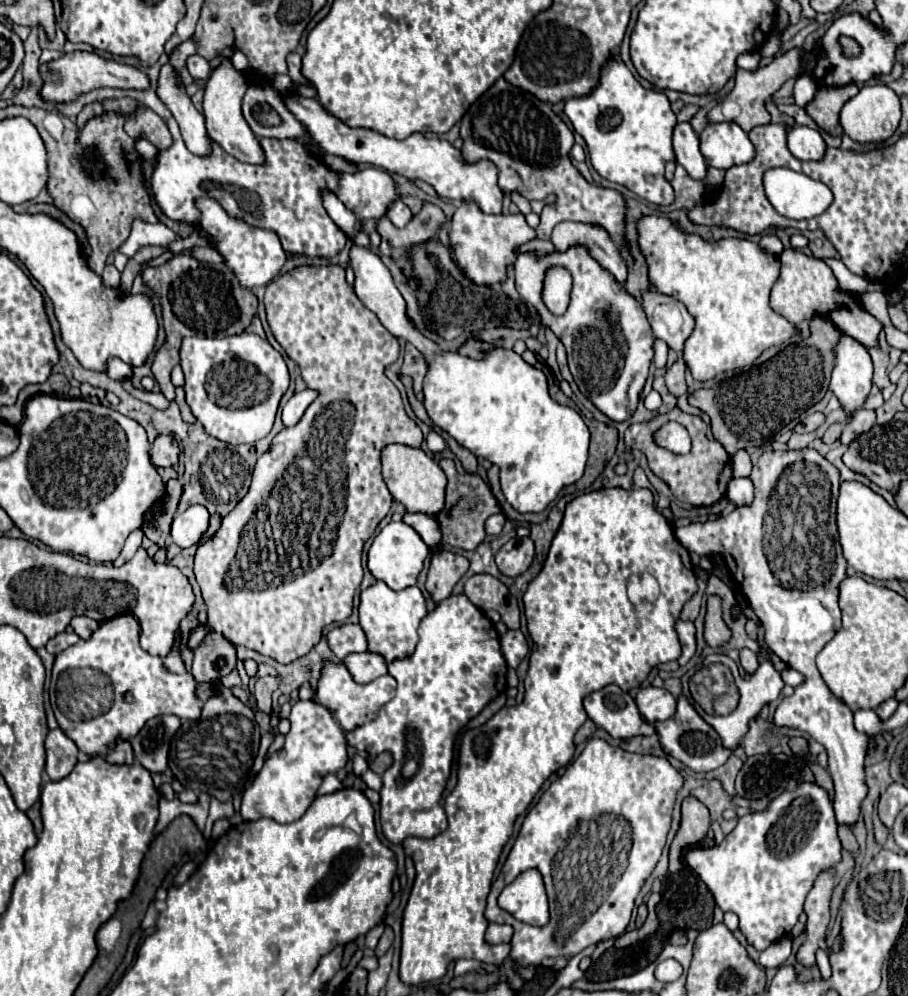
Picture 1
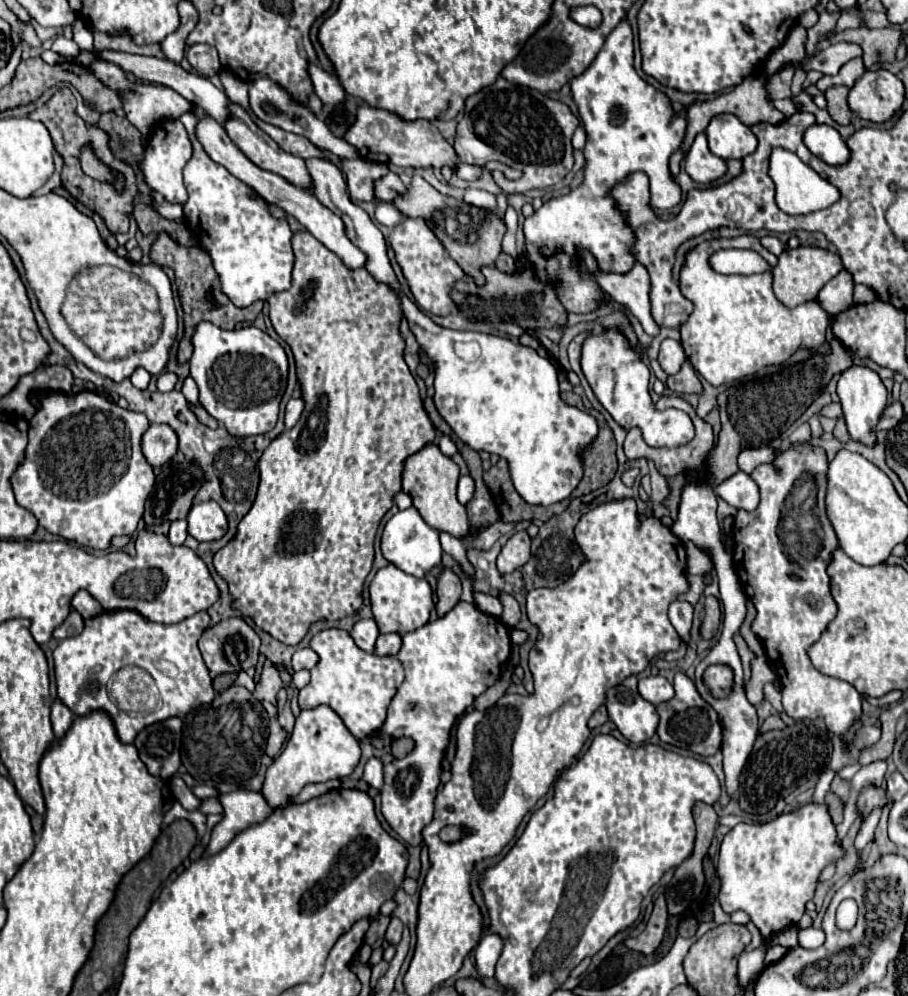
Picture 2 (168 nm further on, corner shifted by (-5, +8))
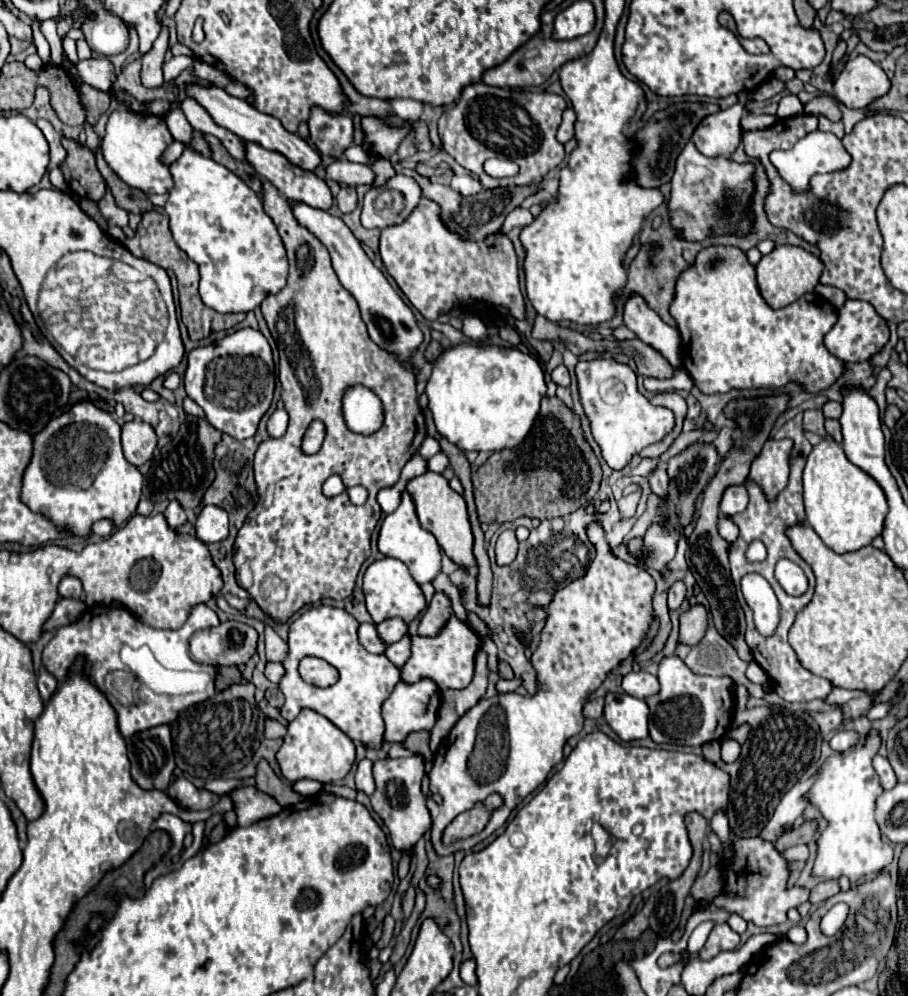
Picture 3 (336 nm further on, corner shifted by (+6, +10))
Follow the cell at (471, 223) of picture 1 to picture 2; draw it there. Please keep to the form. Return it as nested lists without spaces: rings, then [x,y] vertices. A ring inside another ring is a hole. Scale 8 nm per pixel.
[[[467,188],[465,190],[465,198],[467,204],[483,208],[483,210],[495,210],[497,208],[497,200],[493,194],[485,192],[485,190],[477,190],[477,188]]]

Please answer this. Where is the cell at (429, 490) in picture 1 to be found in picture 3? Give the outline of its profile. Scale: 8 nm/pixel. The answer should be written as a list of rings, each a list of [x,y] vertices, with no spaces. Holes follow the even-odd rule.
[[[430,470],[426,474],[414,478],[406,488],[416,502],[416,512],[418,512],[422,528],[428,530],[430,534],[434,534],[434,538],[438,540],[438,544],[446,552],[446,556],[464,570],[476,568],[476,558],[472,554],[474,536],[472,536],[472,530],[470,530],[464,498],[448,486],[448,480],[442,474],[436,474],[436,472],[430,472]]]

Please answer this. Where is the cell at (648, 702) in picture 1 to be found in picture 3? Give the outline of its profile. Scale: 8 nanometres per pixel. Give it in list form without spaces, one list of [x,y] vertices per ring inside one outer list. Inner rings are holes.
[[[630,672],[622,678],[622,688],[626,694],[634,698],[648,698],[660,690],[658,678],[648,672]]]

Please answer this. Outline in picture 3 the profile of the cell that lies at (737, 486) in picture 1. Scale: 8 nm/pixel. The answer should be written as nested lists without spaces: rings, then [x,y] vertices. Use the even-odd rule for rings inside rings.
[[[730,486],[724,492],[724,498],[720,502],[720,512],[724,516],[734,516],[742,512],[748,506],[748,492],[744,486]]]

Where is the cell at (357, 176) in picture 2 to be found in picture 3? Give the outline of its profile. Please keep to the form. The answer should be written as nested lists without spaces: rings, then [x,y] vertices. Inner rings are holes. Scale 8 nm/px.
[[[342,188],[340,192],[338,192],[338,196],[336,196],[336,200],[338,200],[338,208],[342,210],[342,212],[352,212],[354,208],[356,208],[356,190],[354,188]]]

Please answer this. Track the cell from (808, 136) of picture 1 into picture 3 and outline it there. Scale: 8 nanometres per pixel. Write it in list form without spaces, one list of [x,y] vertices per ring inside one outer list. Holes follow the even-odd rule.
[[[810,132],[806,134],[802,140],[796,142],[796,146],[792,150],[776,150],[770,154],[772,164],[780,170],[780,176],[796,190],[796,192],[804,192],[808,188],[808,180],[810,176],[814,176],[816,172],[834,172],[837,170],[844,170],[850,166],[852,158],[846,152],[846,148],[842,146],[840,138],[836,138],[830,132]]]

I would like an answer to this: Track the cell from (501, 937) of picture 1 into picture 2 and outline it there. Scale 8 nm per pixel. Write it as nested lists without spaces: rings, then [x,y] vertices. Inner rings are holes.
[[[485,934],[481,944],[475,950],[475,960],[477,960],[477,972],[481,978],[489,978],[495,974],[495,964],[497,958],[503,950],[503,942],[499,934]]]

